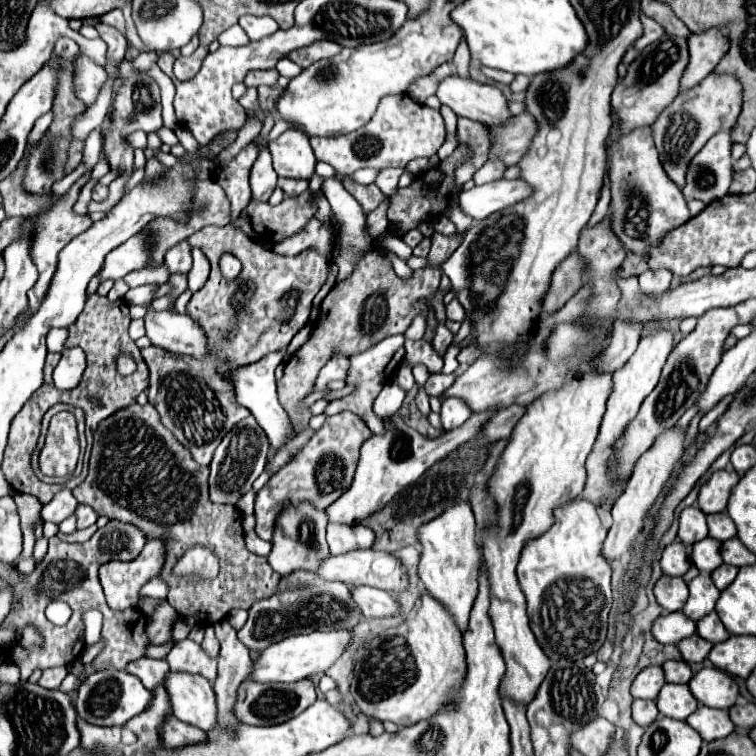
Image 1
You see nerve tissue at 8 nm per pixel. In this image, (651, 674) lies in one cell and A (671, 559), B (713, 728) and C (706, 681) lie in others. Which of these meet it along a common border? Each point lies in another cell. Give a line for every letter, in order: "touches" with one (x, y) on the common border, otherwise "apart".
A: apart
B: apart
C: apart

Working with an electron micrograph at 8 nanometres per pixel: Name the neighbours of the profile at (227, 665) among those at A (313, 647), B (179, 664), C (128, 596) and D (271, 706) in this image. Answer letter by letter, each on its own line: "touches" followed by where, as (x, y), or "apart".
A: touches (250, 669)
B: touches (216, 668)
C: apart
D: touches (234, 700)

